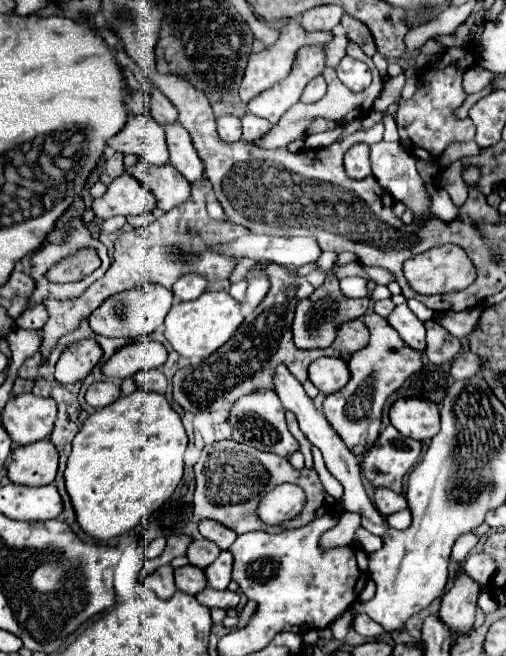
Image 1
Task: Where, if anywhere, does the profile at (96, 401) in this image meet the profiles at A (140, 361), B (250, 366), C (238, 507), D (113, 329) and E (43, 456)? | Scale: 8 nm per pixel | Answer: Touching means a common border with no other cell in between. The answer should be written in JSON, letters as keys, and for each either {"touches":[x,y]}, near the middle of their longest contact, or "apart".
{"A":{"touches":[111,379]},"B":"apart","C":"apart","D":"apart","E":"apart"}

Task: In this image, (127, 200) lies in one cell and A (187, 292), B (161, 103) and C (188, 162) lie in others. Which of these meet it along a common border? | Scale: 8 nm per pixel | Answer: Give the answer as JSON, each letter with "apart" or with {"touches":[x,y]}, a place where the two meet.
{"A":"apart","B":"apart","C":"apart"}

